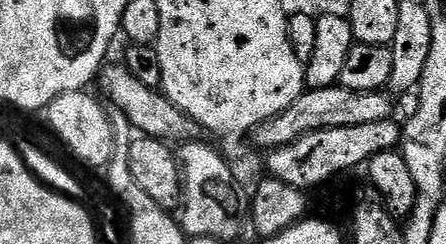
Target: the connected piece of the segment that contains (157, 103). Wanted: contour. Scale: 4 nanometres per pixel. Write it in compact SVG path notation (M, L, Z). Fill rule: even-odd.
M119 65L119 67L104 66L97 76L97 87L103 90L104 96L102 95L102 98L108 104L111 102L110 106L114 110L125 113L132 128L144 136L164 141L172 141L171 139L195 141L200 138L201 128L199 124L195 123L189 116L184 115L181 109L173 106L167 100L166 95L158 90L141 85L141 81L137 81L137 77L133 77L133 73L129 73L126 65Z

